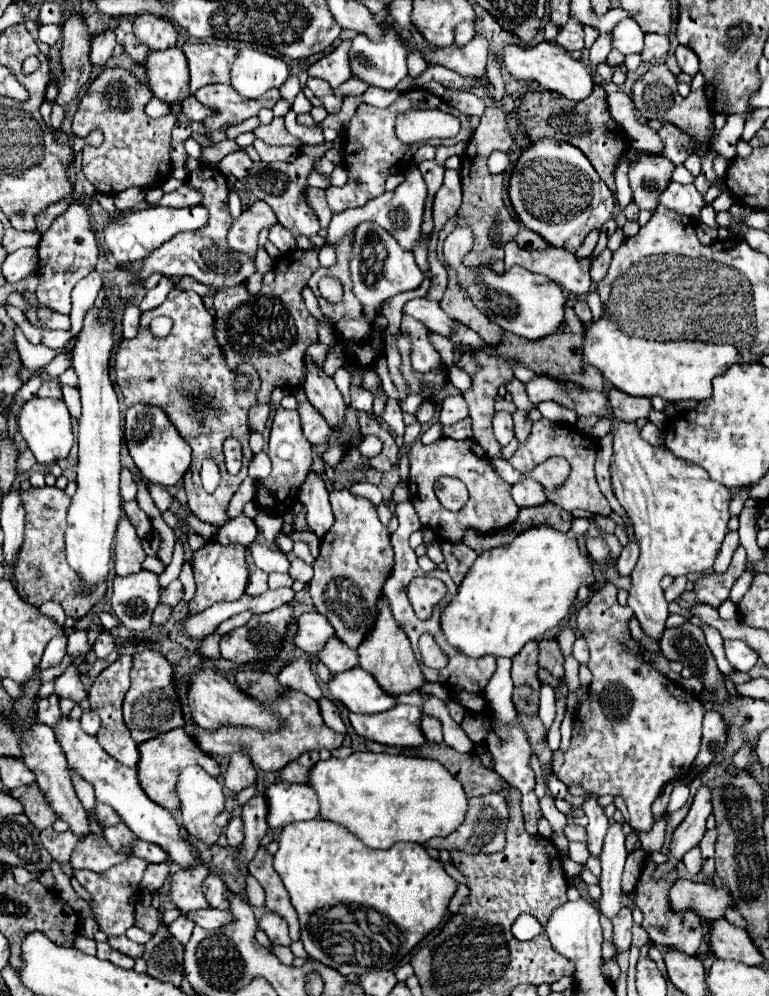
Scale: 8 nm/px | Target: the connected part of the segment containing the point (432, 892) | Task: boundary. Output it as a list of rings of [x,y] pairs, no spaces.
[[[314,819],[290,823],[282,829],[278,843],[280,849],[274,855],[274,867],[302,921],[300,939],[304,949],[312,959],[336,969],[344,977],[350,973],[394,969],[442,923],[448,913],[448,903],[458,889],[458,883],[444,871],[442,863],[432,859],[422,845],[402,841],[386,851],[370,849],[344,825],[334,821]]]

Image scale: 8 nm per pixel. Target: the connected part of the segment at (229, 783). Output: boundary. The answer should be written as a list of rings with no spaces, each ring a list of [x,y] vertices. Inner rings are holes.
[[[232,755],[228,771],[224,775],[224,787],[228,787],[232,793],[240,793],[242,789],[254,785],[254,781],[256,769],[252,767],[248,755]]]

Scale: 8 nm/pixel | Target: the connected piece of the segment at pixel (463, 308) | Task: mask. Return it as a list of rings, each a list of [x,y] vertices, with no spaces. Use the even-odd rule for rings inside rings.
[[[448,275],[448,289],[440,301],[440,307],[454,319],[476,331],[488,345],[500,345],[504,331],[492,323],[474,303],[468,299],[468,293],[460,287],[458,275]]]

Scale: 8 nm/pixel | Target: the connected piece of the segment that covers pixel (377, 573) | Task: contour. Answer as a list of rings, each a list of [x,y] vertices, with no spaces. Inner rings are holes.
[[[332,491],[330,503],[336,521],[320,543],[320,555],[312,563],[314,577],[308,589],[316,611],[330,619],[338,639],[356,649],[376,621],[376,603],[390,575],[390,533],[380,523],[376,507],[368,499],[354,497],[350,491]]]

